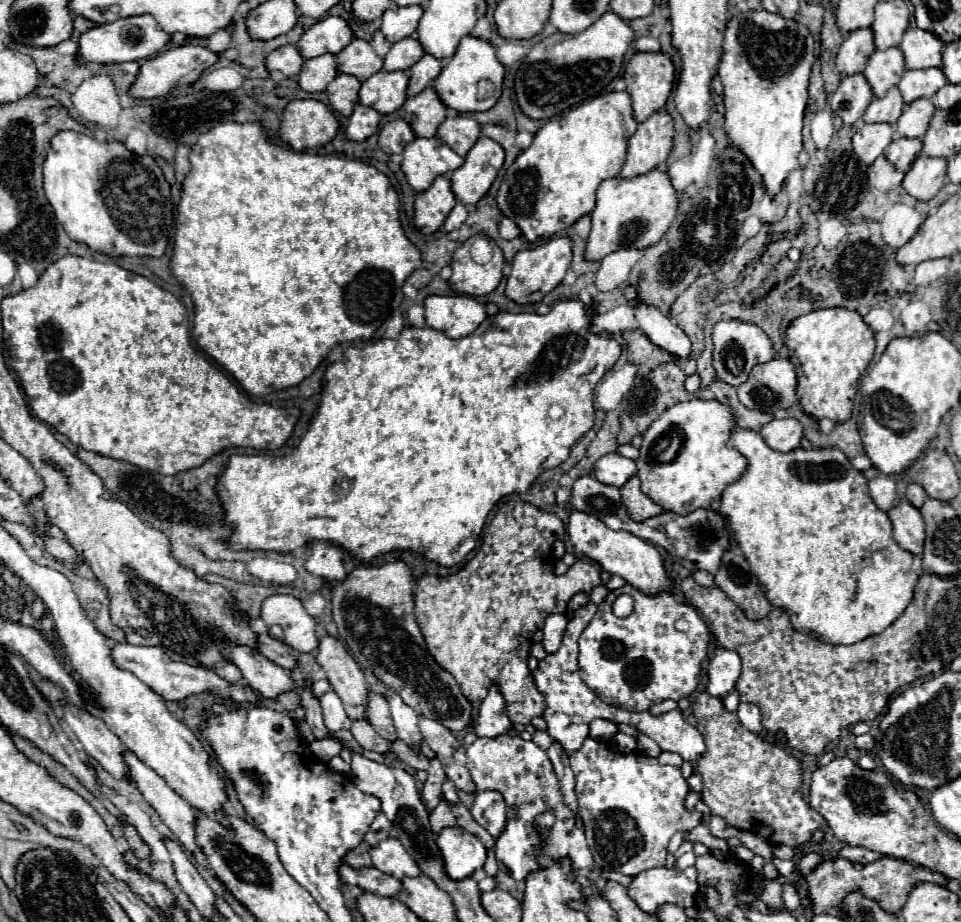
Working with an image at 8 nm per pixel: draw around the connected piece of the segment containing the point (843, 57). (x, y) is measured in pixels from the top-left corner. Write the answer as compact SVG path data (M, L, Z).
M871 29L851 31L839 47L835 65L837 65L839 73L843 73L843 75L861 73L867 67L867 61L873 51L875 51L875 45L873 45L873 31Z

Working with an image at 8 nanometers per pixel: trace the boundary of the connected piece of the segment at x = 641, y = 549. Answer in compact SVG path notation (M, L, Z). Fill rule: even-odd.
M581 511L571 513L567 533L569 533L569 539L575 547L575 551L597 561L605 571L623 577L627 583L637 587L641 593L659 595L663 591L673 589L671 579L667 577L665 565L663 565L663 557L653 543L643 541L641 537L627 533L627 531L613 531L601 519L587 515L587 513L581 513Z

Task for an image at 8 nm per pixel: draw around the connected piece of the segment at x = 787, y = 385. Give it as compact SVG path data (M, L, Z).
M775 357L769 363L755 365L749 379L737 387L739 401L747 409L759 409L775 415L797 401L797 373L789 359Z

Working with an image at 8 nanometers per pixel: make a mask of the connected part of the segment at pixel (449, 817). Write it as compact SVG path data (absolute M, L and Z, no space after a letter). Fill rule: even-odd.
M441 801L441 803L429 813L429 821L431 821L431 831L433 831L433 833L439 833L443 827L455 825L455 815L449 811L449 807L445 805L445 801Z

